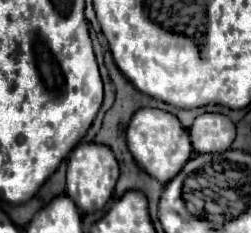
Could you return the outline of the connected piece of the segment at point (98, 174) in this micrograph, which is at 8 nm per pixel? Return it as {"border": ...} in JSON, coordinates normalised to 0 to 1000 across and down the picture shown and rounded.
{"border":[[[311,618],[271,678],[271,747],[263,747],[263,833],[311,876],[327,910],[390,910],[446,850],[454,790],[470,773],[470,695],[430,627],[406,618]]]}

